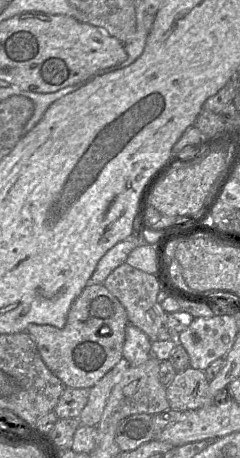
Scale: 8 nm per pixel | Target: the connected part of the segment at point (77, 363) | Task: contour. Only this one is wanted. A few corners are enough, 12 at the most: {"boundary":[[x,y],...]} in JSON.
{"boundary":[[87,284],[62,328],[29,324],[47,368],[90,389],[123,359],[125,308]]}

